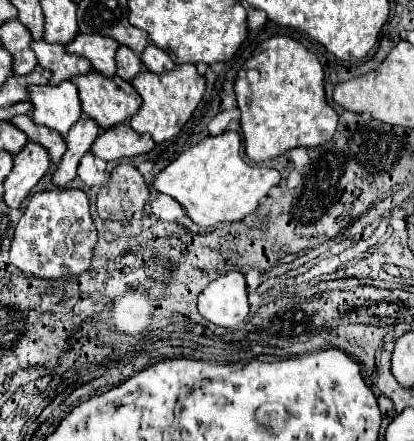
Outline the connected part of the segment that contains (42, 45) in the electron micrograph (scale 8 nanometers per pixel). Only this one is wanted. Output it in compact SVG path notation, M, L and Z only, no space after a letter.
M33 40L31 48L37 56L39 66L47 68L53 74L49 78L49 84L69 80L77 74L87 74L91 70L91 64L85 62L85 58L69 54L67 50L63 50L63 44L49 44L43 40Z

